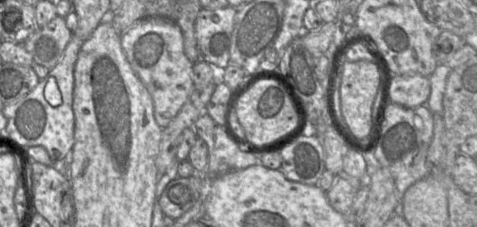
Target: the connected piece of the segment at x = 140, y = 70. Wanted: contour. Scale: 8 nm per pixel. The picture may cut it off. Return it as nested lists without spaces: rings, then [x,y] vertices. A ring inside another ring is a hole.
[[[145,18],[122,33],[120,41],[129,64],[153,99],[157,124],[162,129],[167,127],[194,89],[191,79],[193,63],[184,53],[180,27],[169,19]]]

